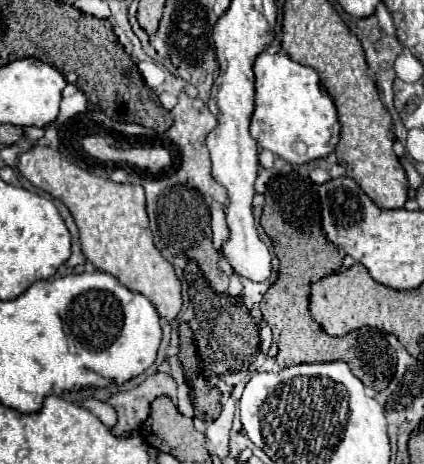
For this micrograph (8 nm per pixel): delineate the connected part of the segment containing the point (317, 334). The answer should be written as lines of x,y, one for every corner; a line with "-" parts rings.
300,170
276,174
264,192
264,210
260,224
270,236
274,252
280,260
278,280
266,290
262,300
262,316
272,328
278,344
276,362
284,366
304,362
332,362
344,360
350,370
370,388
384,390
396,370
396,352
386,336
374,328
360,328
342,338
334,338
312,320
308,310
308,290
312,282
338,272
342,268
342,252
326,238
322,230
322,208
316,184

